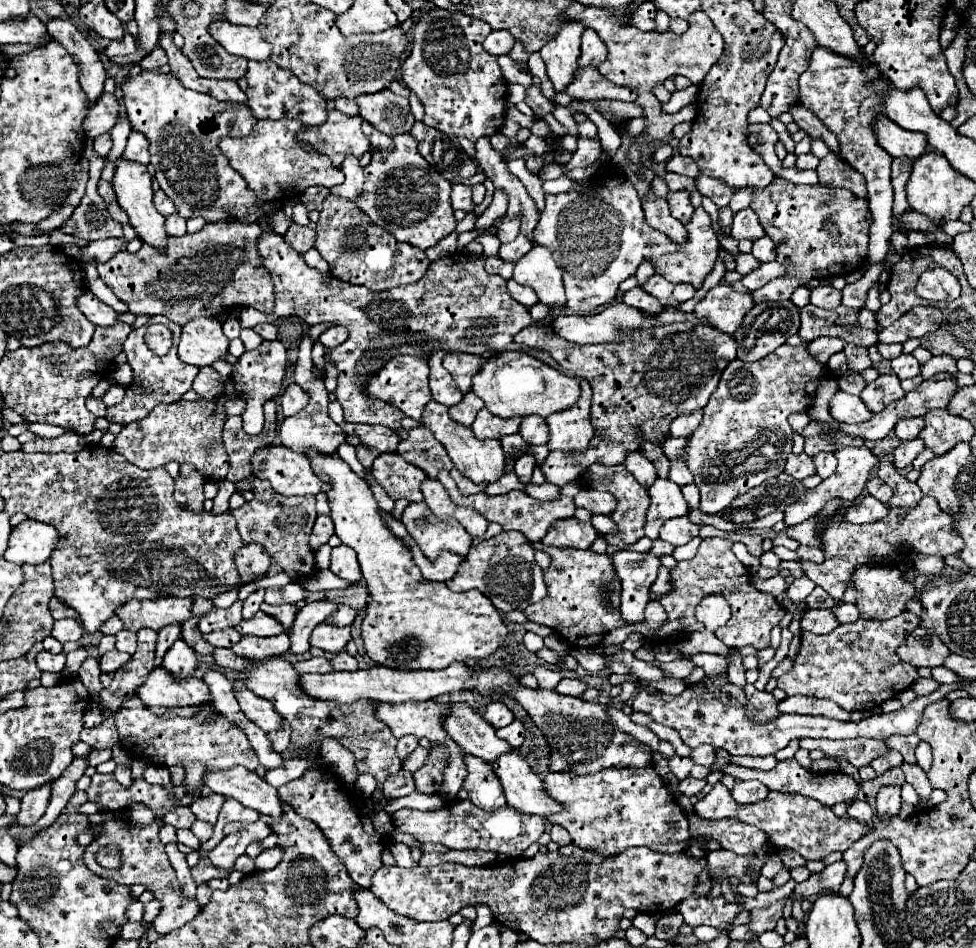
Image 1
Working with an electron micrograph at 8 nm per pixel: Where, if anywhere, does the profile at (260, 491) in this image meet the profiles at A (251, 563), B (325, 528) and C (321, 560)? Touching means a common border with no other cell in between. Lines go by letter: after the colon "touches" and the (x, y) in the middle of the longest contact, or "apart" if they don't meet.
A: touches (262, 549)
B: touches (310, 534)
C: touches (314, 561)

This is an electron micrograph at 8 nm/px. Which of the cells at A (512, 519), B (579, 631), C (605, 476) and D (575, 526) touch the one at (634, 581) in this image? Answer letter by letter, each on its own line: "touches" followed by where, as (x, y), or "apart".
A: apart
B: touches (612, 565)
C: touches (616, 551)
D: apart

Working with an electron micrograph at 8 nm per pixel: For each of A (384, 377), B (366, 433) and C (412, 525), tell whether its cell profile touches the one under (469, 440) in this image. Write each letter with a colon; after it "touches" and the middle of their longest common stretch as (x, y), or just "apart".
A: touches (423, 409)
B: apart
C: apart

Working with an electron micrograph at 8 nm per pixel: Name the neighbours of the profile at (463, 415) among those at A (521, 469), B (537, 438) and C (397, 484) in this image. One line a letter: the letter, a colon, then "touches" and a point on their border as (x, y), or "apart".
A: apart
B: apart
C: apart

